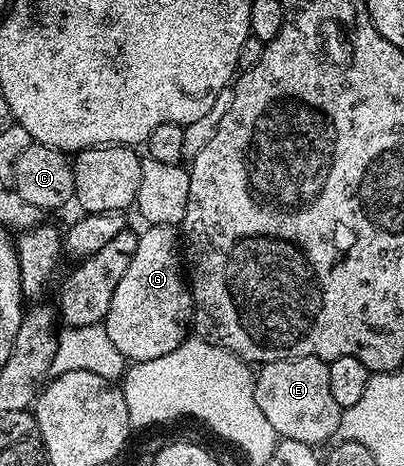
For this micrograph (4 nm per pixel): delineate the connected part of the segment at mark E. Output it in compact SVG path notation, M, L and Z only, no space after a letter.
M305 356L262 363L255 374L255 399L257 408L261 408L265 420L273 424L280 439L297 440L319 448L322 442L330 443L330 438L334 439L339 433L343 410L337 400L333 400L333 391L329 388L329 365L321 358Z

